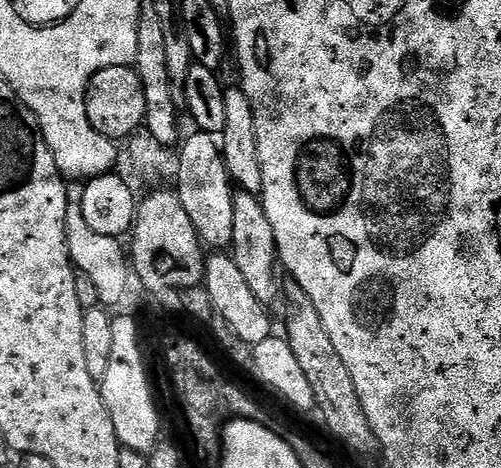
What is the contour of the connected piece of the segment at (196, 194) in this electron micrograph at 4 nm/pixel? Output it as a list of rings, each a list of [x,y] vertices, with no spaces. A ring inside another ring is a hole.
[[[200,130],[194,133],[185,142],[183,140],[178,149],[180,162],[175,190],[202,243],[213,250],[225,250],[233,238],[233,183],[227,174],[218,139],[212,133]]]

